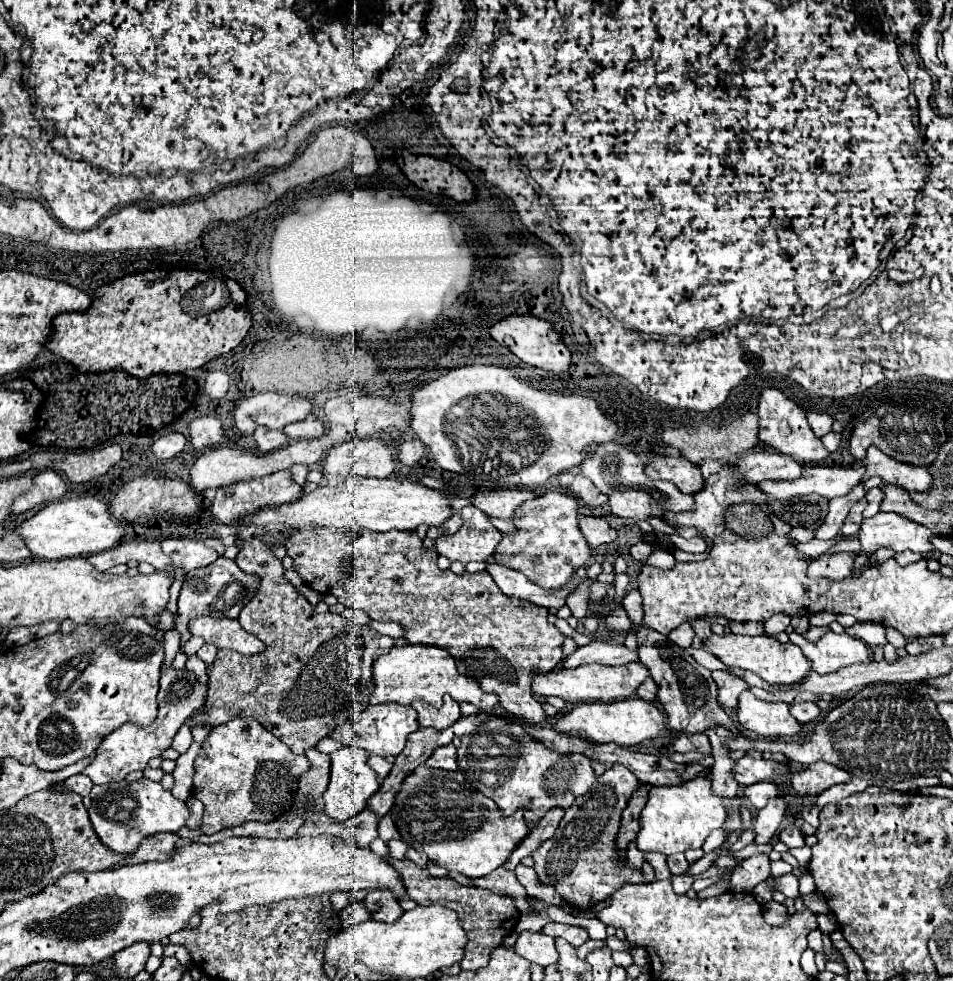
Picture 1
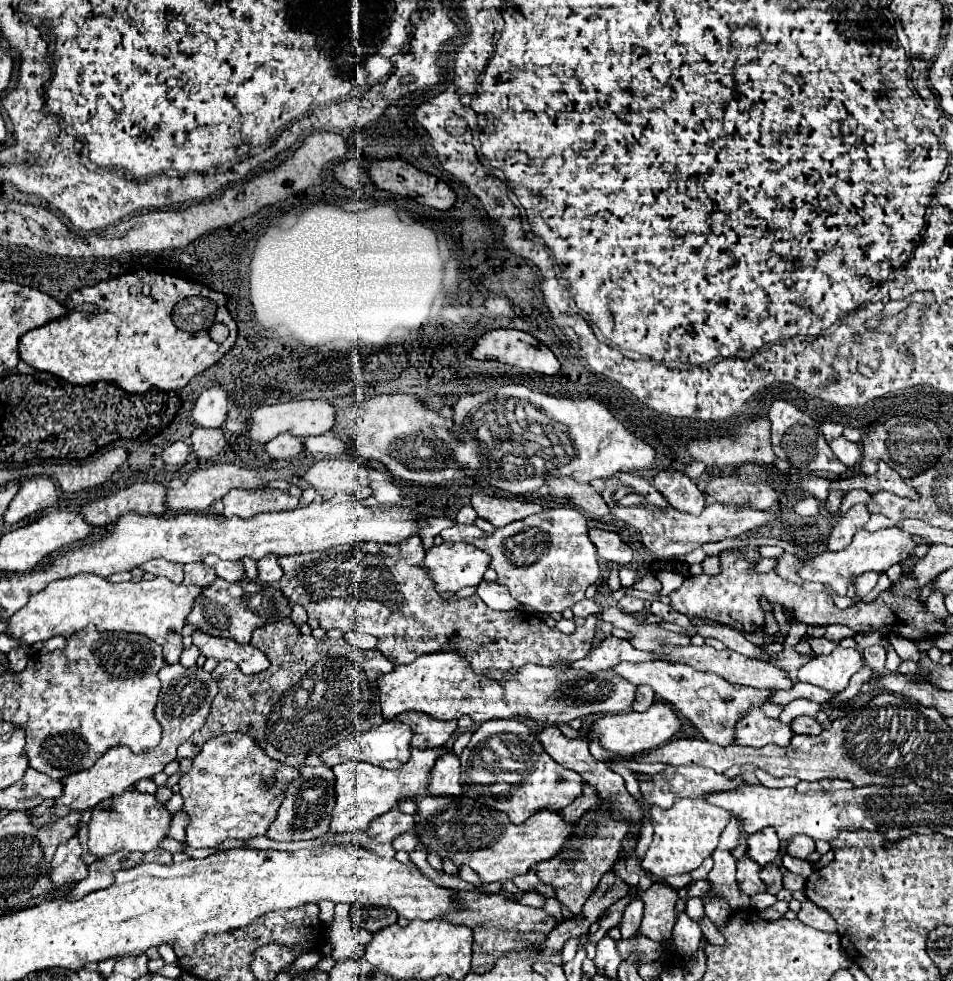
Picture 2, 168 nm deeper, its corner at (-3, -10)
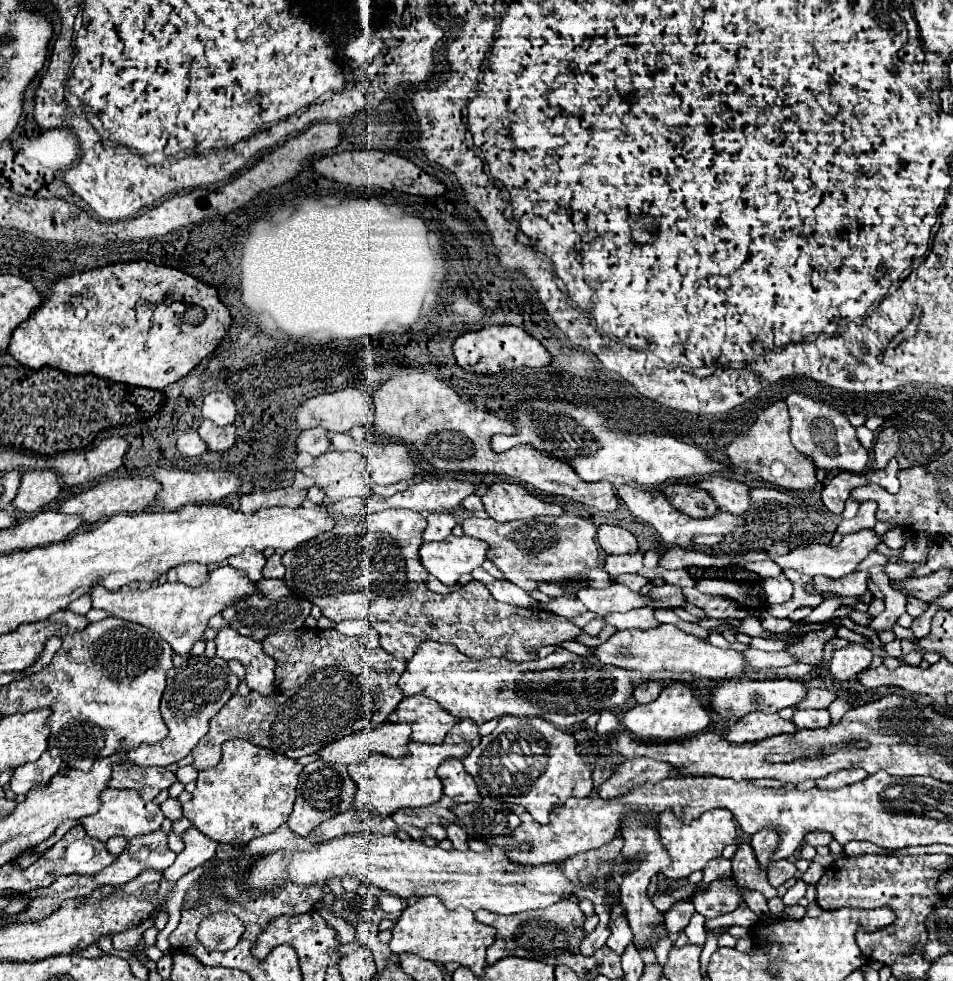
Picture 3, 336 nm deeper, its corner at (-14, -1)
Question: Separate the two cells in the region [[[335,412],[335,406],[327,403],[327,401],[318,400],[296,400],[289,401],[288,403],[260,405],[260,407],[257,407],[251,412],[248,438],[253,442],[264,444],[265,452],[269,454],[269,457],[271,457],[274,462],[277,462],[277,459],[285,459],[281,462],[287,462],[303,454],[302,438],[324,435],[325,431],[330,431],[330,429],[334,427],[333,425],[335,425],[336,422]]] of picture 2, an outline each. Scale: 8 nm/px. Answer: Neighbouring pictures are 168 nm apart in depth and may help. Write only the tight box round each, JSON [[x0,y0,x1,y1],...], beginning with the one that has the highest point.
[[248,400,335,444],[264,432,304,462]]

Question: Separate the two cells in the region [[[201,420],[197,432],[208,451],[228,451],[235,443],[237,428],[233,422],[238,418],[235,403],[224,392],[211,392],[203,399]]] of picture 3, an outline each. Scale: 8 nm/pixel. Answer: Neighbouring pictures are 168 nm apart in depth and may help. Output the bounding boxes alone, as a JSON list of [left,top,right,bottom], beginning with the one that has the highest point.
[[201,391,238,427],[197,419,237,451]]

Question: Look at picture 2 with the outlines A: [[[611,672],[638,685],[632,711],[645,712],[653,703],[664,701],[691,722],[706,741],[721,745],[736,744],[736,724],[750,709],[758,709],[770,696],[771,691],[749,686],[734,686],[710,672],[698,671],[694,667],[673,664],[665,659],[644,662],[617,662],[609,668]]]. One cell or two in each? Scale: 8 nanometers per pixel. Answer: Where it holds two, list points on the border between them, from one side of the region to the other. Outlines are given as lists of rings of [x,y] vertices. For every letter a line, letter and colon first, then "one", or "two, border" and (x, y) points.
A: two, border (638, 686), (647, 685), (658, 699)

